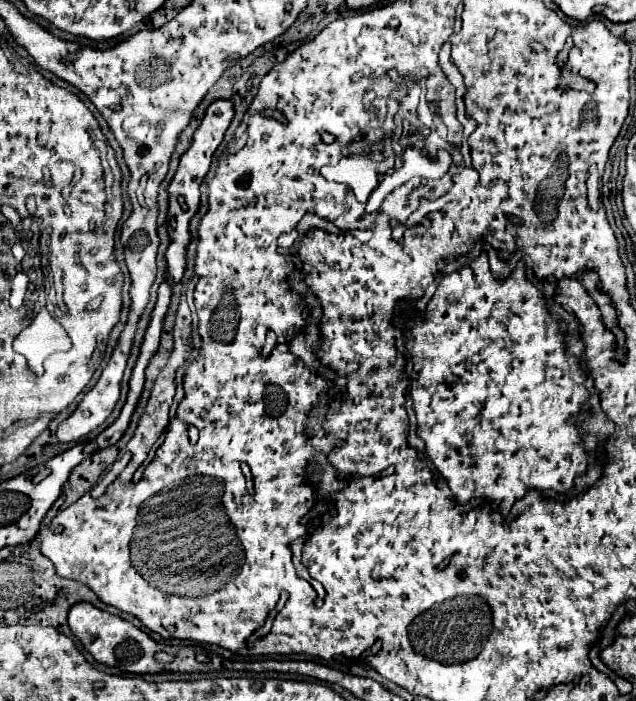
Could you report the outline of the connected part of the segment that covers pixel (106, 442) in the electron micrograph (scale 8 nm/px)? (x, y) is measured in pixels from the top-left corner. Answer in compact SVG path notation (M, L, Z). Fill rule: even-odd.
M135 386L135 388L129 390L129 396L127 396L127 400L125 400L125 406L123 406L119 418L117 418L111 426L107 426L105 432L99 434L99 448L107 448L107 446L111 446L111 444L115 444L115 442L123 436L123 432L125 432L127 426L129 426L129 418L131 418L131 414L133 414L135 406L137 406L139 396L141 396L141 388Z

